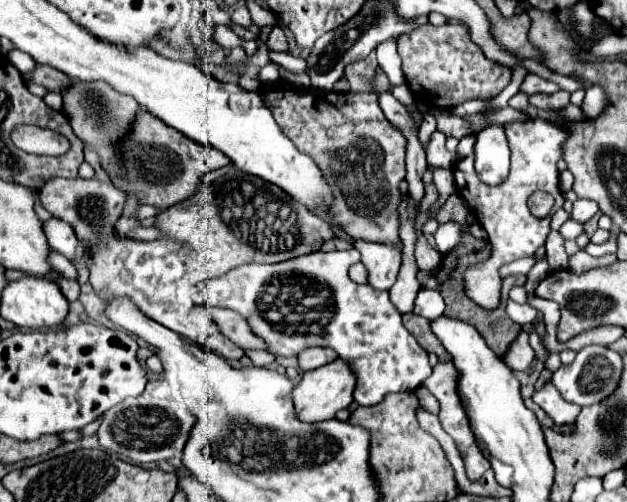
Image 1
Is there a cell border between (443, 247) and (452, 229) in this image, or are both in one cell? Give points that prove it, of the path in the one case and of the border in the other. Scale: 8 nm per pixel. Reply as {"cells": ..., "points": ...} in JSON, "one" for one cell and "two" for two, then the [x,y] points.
{"cells":"one","points":[[446,238]]}

